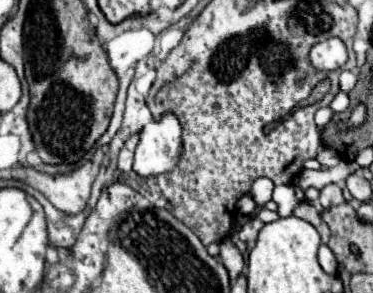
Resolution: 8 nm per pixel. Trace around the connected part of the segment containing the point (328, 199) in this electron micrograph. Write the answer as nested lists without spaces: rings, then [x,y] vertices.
[[[331,183],[327,187],[321,189],[321,197],[319,197],[319,203],[321,207],[333,207],[333,205],[341,205],[345,199],[343,199],[343,193],[341,193],[341,187]]]

